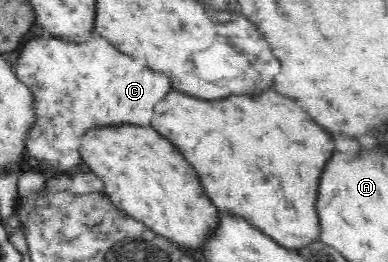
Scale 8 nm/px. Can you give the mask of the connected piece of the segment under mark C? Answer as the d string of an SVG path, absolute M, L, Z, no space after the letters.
M94 31L88 34L87 40L83 42L74 42L71 39L55 38L44 39L40 37L38 41L26 43L21 47L20 57L16 61L16 72L18 79L30 88L31 95L33 96L32 111L35 113L35 121L32 122L31 128L27 131L26 151L27 154L36 158L40 163L44 163L47 168L52 168L52 172L66 173L67 175L76 175L77 173L86 171L86 165L83 165L82 157L78 155L80 151L80 135L93 126L117 126L119 123L133 123L134 125L150 126L154 115L154 106L172 89L170 87L170 79L164 77L162 73L152 71L146 61L134 61L131 54L120 53L117 46L113 42L108 41L105 37L100 37L98 32Z

